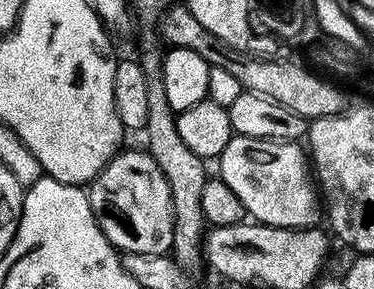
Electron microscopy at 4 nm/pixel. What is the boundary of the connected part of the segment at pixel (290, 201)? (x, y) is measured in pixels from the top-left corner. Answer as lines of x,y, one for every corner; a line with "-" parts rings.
235,134
227,142
227,150
223,150
220,164
220,180
239,194
239,202
243,202
254,221
276,228
308,228
316,221
313,219
317,216
319,196
311,179
306,149
300,143

